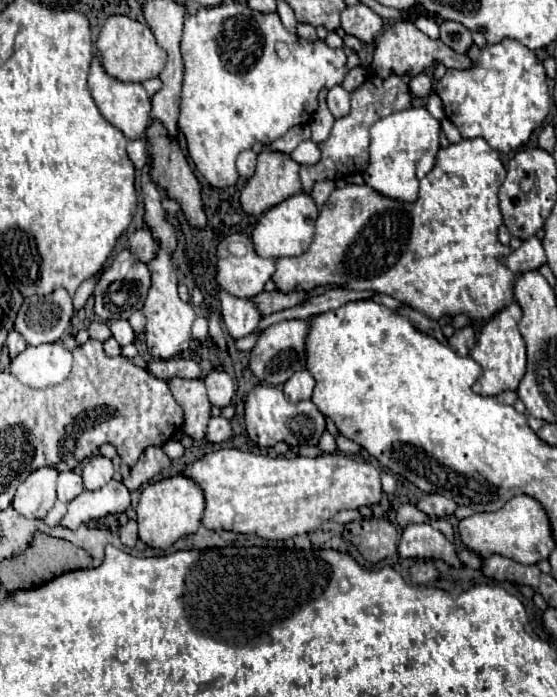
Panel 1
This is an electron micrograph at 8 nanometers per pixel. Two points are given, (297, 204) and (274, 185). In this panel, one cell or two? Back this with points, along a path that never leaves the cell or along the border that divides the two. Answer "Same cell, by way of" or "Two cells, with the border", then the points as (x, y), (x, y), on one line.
Two cells, with the border (256, 220), (265, 211), (285, 201), (287, 197), (302, 192)

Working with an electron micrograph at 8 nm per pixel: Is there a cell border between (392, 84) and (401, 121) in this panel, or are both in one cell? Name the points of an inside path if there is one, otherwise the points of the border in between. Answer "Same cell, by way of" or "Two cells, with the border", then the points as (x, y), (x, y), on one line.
Two cells, with the border (363, 174), (368, 169), (370, 128), (384, 116), (388, 116), (388, 114), (392, 114), (396, 110), (405, 110), (412, 107)

